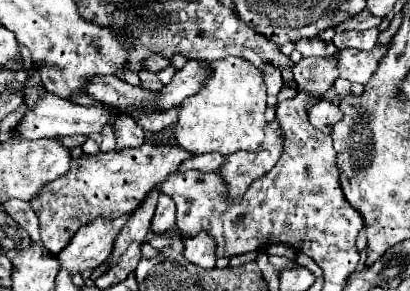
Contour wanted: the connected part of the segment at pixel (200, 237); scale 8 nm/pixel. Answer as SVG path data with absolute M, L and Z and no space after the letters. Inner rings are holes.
M206 231L184 237L184 243L186 243L186 259L190 259L192 263L196 263L202 269L214 267L216 247L214 247L214 239Z

